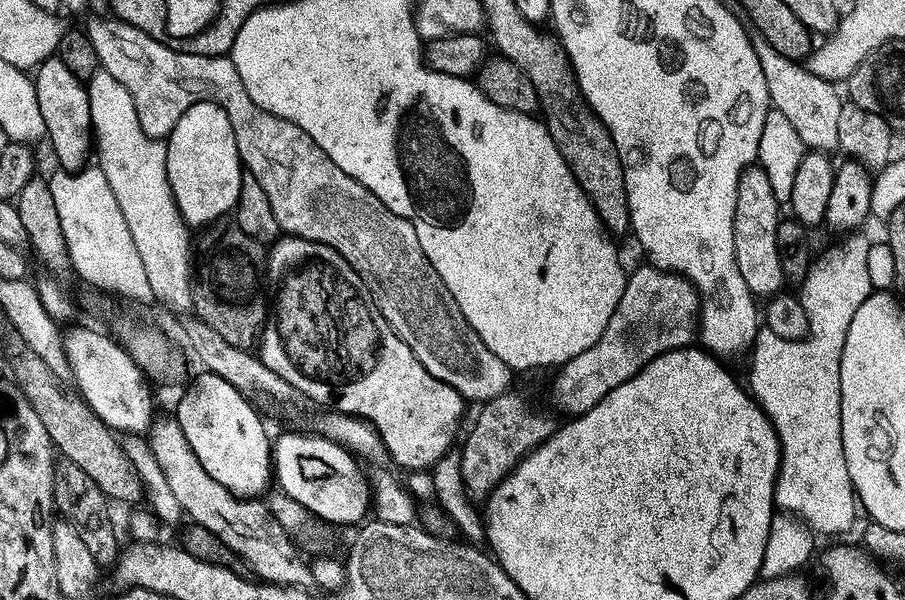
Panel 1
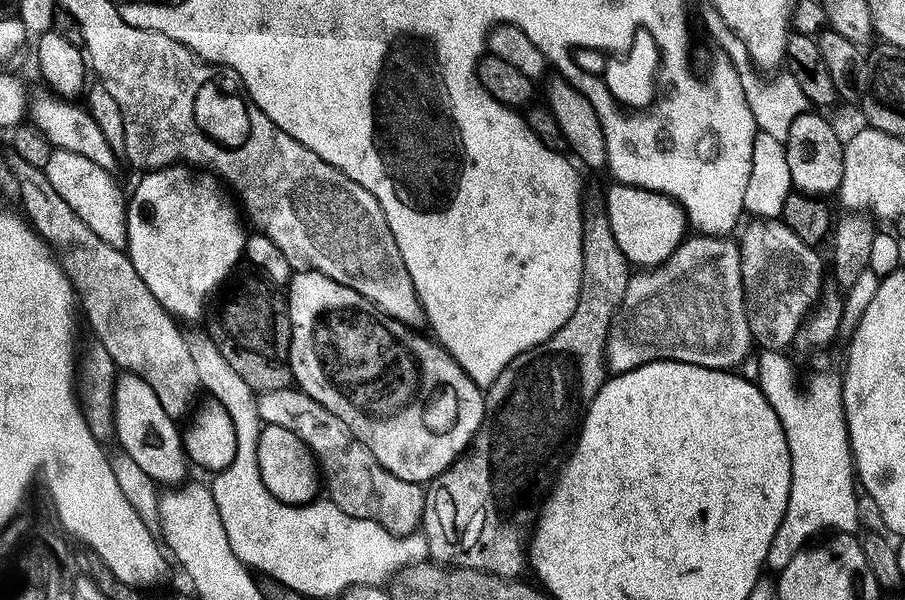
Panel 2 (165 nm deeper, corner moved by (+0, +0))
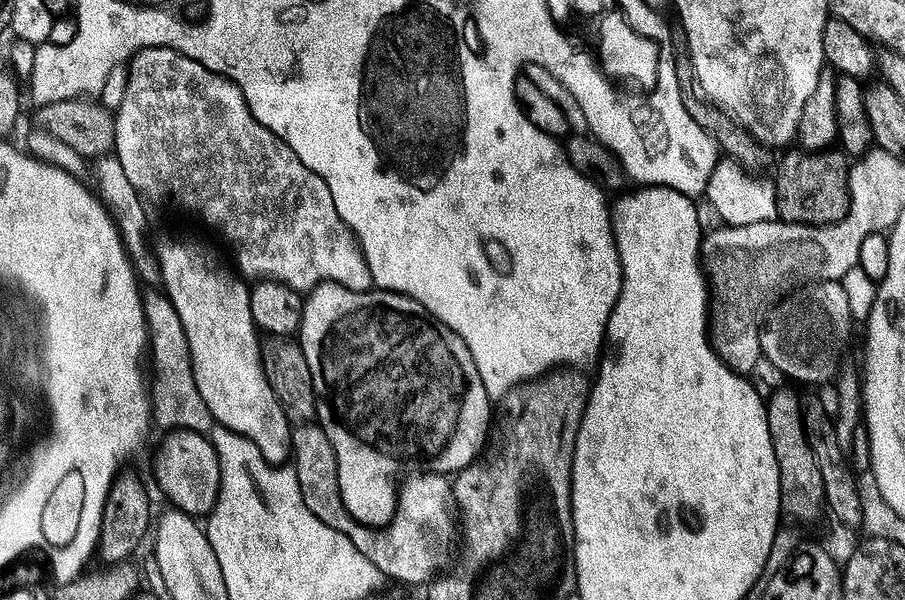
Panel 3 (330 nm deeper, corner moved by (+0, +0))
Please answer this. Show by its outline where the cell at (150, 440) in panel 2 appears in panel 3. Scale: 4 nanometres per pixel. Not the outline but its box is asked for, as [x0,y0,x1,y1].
[156,430,220,518]

